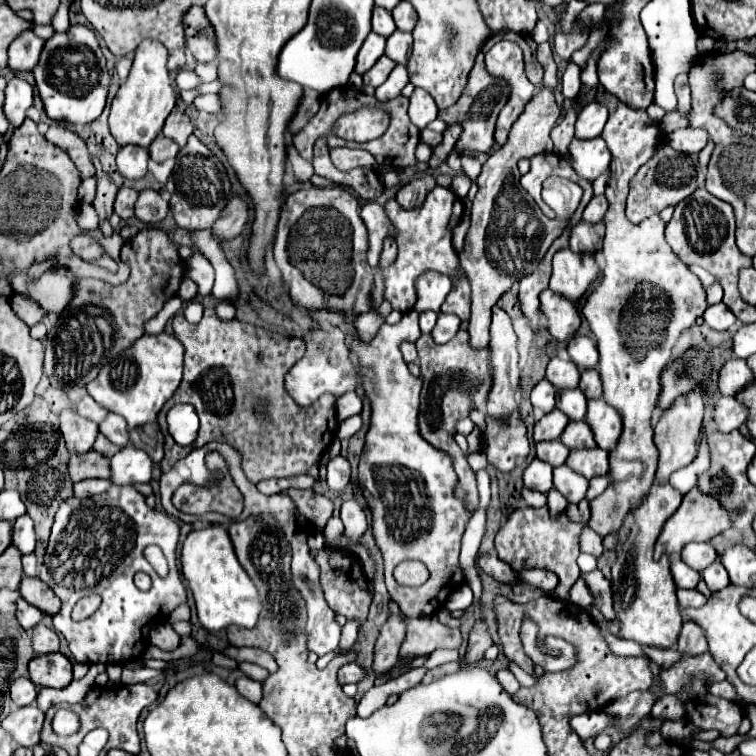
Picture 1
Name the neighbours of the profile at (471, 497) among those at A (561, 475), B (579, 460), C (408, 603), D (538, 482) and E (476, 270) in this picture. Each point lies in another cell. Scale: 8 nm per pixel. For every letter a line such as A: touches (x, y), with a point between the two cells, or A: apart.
A: apart
B: apart
C: touches (439, 450)
D: apart
E: touches (471, 346)

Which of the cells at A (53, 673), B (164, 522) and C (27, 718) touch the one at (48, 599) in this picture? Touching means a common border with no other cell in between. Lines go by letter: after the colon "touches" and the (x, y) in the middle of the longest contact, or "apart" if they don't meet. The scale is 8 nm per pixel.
A: apart
B: touches (54, 594)
C: apart

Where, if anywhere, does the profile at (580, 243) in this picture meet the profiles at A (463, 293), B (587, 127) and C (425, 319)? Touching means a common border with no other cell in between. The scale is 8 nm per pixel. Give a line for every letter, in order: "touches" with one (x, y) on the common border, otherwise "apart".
A: apart
B: apart
C: apart

